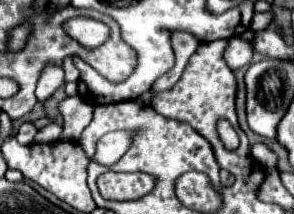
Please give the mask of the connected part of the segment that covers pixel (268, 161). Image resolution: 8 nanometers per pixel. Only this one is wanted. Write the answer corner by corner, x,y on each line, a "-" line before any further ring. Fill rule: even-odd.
255,143
255,145
251,147
251,155
253,155
253,159
255,159
259,165
263,165
265,169
277,167
277,155
275,155
265,143

